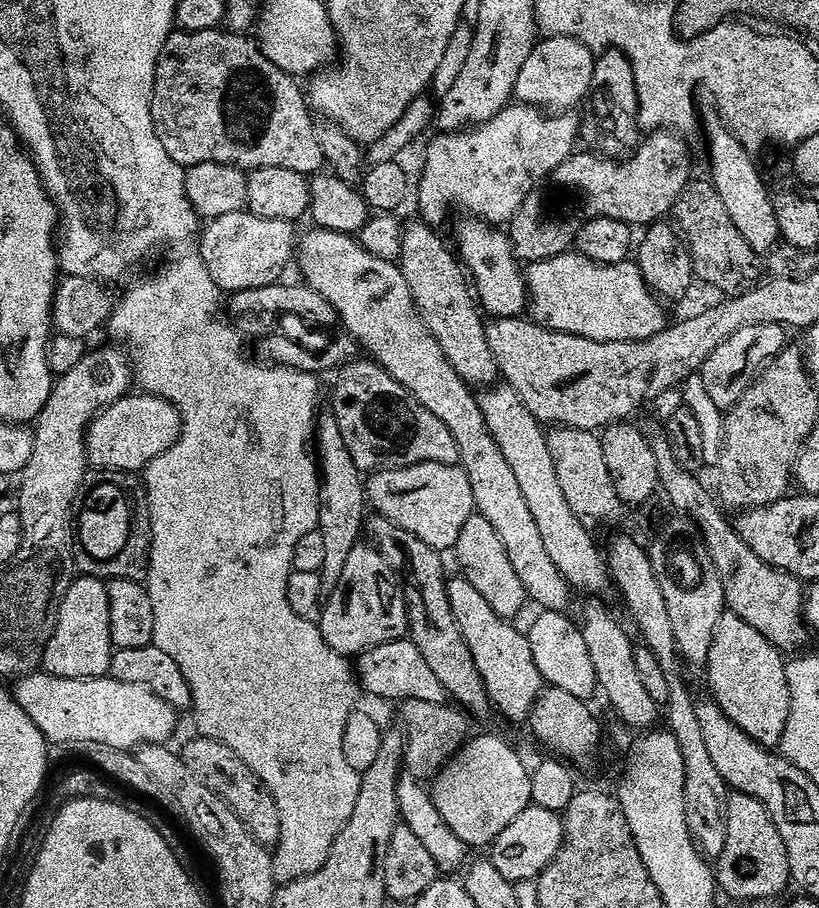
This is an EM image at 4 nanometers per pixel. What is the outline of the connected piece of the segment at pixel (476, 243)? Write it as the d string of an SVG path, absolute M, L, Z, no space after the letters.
M468 220L456 232L456 240L460 243L458 256L462 261L471 283L474 285L478 303L489 317L511 320L525 315L530 304L528 282L521 261L516 258L516 250L512 241L503 231L491 224L476 220Z

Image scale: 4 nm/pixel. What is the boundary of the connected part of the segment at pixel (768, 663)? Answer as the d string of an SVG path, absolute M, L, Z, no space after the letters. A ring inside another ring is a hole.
M725 611L710 646L706 675L712 687L711 699L724 711L726 718L763 748L775 749L790 718L788 664L780 649L762 638L754 626L742 622L738 614Z

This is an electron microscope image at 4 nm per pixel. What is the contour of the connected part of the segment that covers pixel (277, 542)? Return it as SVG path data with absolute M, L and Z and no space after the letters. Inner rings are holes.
M199 255L184 256L181 260L176 260L173 264L168 264L161 270L157 276L152 276L149 280L144 280L141 284L136 284L124 297L119 297L118 303L113 307L112 318L108 321L107 331L112 331L112 336L116 340L124 340L128 336L128 340L132 343L132 352L130 351L130 359L134 369L134 380L137 385L140 384L145 393L149 396L157 396L160 400L170 401L180 412L182 421L182 431L180 440L175 444L165 456L148 465L143 473L142 479L148 483L146 495L150 502L150 510L152 511L152 563L148 565L148 579L146 587L150 594L150 602L154 602L154 638L153 645L158 650L163 650L166 654L170 654L170 658L174 658L174 662L178 662L178 667L182 669L182 674L186 674L186 682L190 682L190 690L192 691L191 711L196 712L196 728L201 737L205 740L217 740L226 746L230 746L230 750L234 750L234 754L238 754L242 758L242 762L246 762L246 766L250 766L250 770L255 774L260 783L267 788L268 793L273 796L278 806L278 814L282 814L282 838L274 850L274 863L276 865L276 879L280 882L291 882L293 880L302 880L304 877L314 874L328 860L329 854L332 853L334 842L338 838L338 834L350 822L350 818L354 814L354 804L358 802L358 794L360 793L361 773L354 770L354 766L350 766L350 762L346 762L346 750L344 749L344 739L346 738L346 728L352 716L357 711L356 708L356 688L358 692L358 676L350 665L349 657L339 656L334 650L330 650L330 646L322 638L319 623L307 620L306 618L298 618L298 614L294 614L294 610L290 610L290 598L286 598L286 586L290 582L294 571L292 563L294 562L294 550L298 546L298 542L302 542L302 538L306 538L306 534L317 531L320 527L320 470L318 467L317 457L314 455L314 437L318 432L318 411L316 407L320 404L320 384L315 375L310 373L300 373L298 370L275 367L269 363L257 362L248 357L248 352L244 349L245 337L240 329L233 326L227 319L220 320L220 299L222 293L220 287L214 282L214 278L210 278L210 270L206 270L206 266L200 261Z

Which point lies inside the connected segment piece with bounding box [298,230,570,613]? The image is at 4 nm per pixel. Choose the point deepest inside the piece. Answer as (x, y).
(370, 297)

